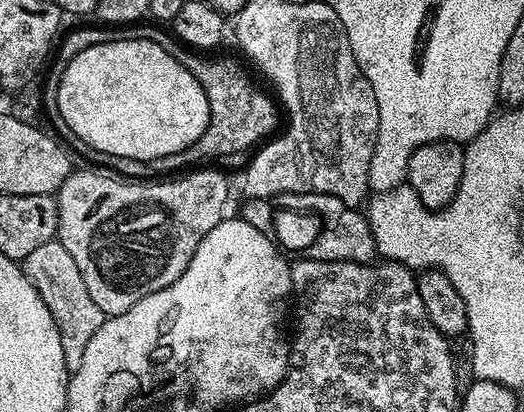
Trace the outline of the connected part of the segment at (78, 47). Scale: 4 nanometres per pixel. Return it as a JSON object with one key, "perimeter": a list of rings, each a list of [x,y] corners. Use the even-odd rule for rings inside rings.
{"perimeter":[[[150,21],[97,26],[78,27],[75,31],[70,31],[67,35],[65,32],[61,36],[60,42],[49,60],[48,70],[45,72],[47,75],[46,79],[44,78],[43,104],[53,105],[56,101],[60,77],[64,73],[64,69],[68,69],[68,61],[72,61],[72,57],[76,57],[76,53],[84,53],[84,49],[88,49],[92,45],[100,45],[104,41],[143,39],[144,41],[153,41],[155,45],[160,45],[160,49],[172,53],[172,57],[176,57],[176,61],[180,61],[180,65],[184,65],[184,69],[188,69],[188,73],[192,73],[192,77],[196,77],[196,81],[200,81],[200,85],[208,97],[210,120],[208,121],[208,129],[202,134],[200,141],[196,141],[188,149],[184,149],[180,153],[172,153],[168,157],[156,157],[148,161],[136,161],[134,163],[126,163],[126,157],[116,157],[112,153],[100,153],[100,149],[87,147],[83,139],[67,138],[68,141],[65,140],[64,143],[66,150],[75,156],[83,155],[87,164],[97,165],[108,171],[115,171],[116,174],[129,179],[154,181],[159,177],[170,177],[175,173],[185,172],[187,169],[201,164],[198,163],[201,159],[218,159],[221,155],[222,159],[232,156],[234,153],[250,151],[257,148],[263,141],[269,140],[279,130],[279,104],[276,102],[275,96],[255,78],[251,68],[245,62],[242,64],[237,63],[234,59],[213,59],[215,57],[213,54],[199,53],[187,47],[181,39],[175,37],[169,30],[166,30],[167,32],[161,31],[158,28],[161,26]],[[249,70],[252,76],[250,76]]]}

